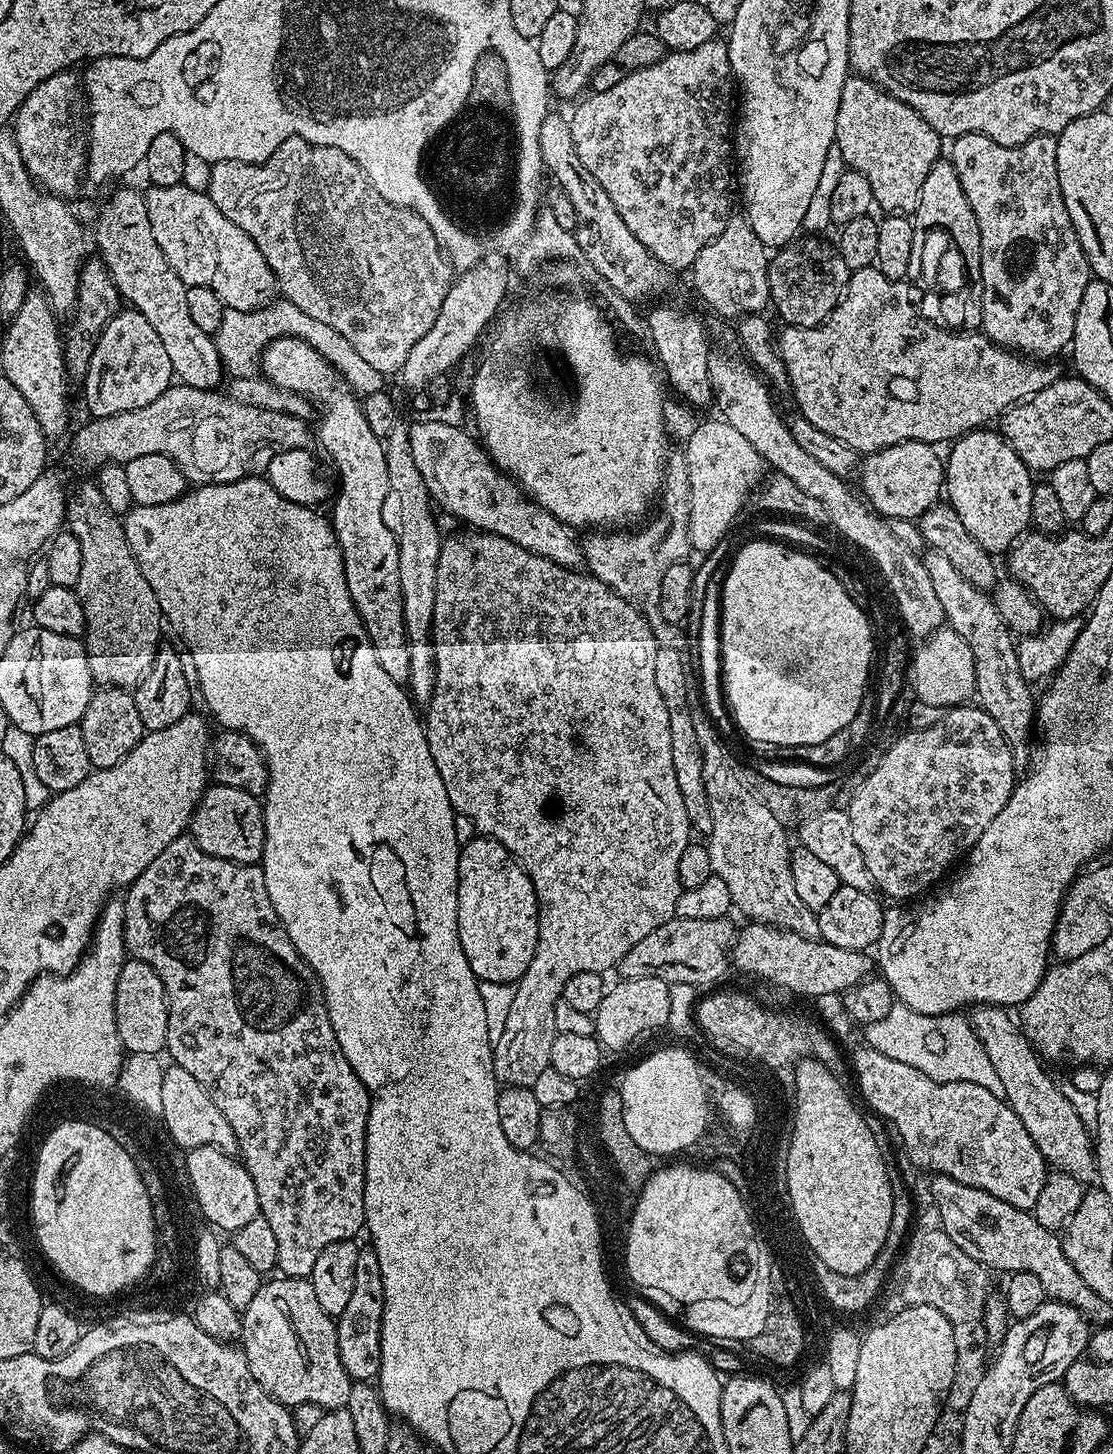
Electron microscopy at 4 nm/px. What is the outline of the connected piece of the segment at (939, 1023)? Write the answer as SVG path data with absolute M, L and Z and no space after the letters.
M893 1003L890 1014L882 1018L882 1022L874 1022L863 1029L867 1047L886 1054L886 1058L894 1058L894 1062L906 1062L906 1066L914 1066L914 1070L922 1070L922 1074L933 1076L935 1080L965 1080L978 1082L981 1076L970 1066L962 1063L958 1049L954 1047L954 1015L927 1016L918 1014L918 1010L910 1010L905 1004Z

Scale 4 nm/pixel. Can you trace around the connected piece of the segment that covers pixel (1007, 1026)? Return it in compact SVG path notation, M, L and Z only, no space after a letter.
M982 1004L978 1010L967 1013L966 1019L972 1025L972 1032L982 1042L990 1066L1002 1078L1004 1099L1018 1114L1026 1134L1034 1138L1034 1146L1044 1155L1053 1169L1068 1172L1081 1182L1095 1181L1096 1153L1090 1128L1084 1125L1080 1112L1068 1101L1068 1096L1052 1081L1052 1076L1040 1065L1041 1057L1024 1035L1024 1029L1017 1017L1007 1007L998 1004Z

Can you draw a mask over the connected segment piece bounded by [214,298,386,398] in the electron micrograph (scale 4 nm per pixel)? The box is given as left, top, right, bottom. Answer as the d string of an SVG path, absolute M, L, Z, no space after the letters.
M280 298L267 308L258 308L255 312L243 312L233 308L225 308L222 314L222 322L214 334L220 360L231 377L254 376L260 368L260 357L264 355L264 347L274 342L280 336L293 336L318 350L334 366L334 370L348 383L349 388L357 396L363 398L370 394L378 394L385 391L385 373L374 370L370 362L365 362L358 355L358 350L338 334L338 330L326 326L310 318L310 314L302 314L298 306L290 301Z

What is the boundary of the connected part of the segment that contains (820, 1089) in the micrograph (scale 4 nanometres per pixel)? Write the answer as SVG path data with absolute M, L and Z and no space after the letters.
M803 1060L795 1067L795 1103L790 1113L792 1120L792 1130L789 1135L789 1152L786 1158L785 1186L787 1188L786 1200L792 1203L790 1215L795 1218L797 1225L803 1233L812 1239L811 1249L822 1262L826 1262L831 1270L836 1270L842 1275L861 1275L878 1258L882 1246L886 1242L886 1234L890 1230L890 1214L894 1210L894 1198L890 1194L890 1178L886 1178L886 1166L882 1162L882 1154L878 1154L878 1146L874 1143L872 1124L864 1121L862 1113L856 1109L854 1101L848 1097L849 1089L840 1084L834 1075L819 1060Z

